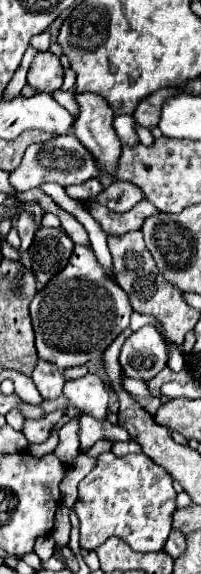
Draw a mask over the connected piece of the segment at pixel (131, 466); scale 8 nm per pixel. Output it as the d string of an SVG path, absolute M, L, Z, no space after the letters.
M105 452L99 456L97 466L93 472L89 472L81 484L79 484L79 498L75 502L75 514L79 518L79 544L85 550L95 550L99 544L103 544L107 538L117 536L123 538L133 550L137 552L159 552L163 550L167 536L171 532L173 512L175 508L175 496L177 492L171 486L173 478L167 474L165 468L149 460L145 454L127 454L123 458L115 456L113 452Z

